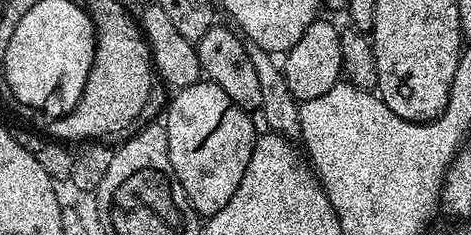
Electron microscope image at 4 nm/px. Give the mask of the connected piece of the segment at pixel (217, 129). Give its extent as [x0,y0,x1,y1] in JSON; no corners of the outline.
[165,81,257,216]

